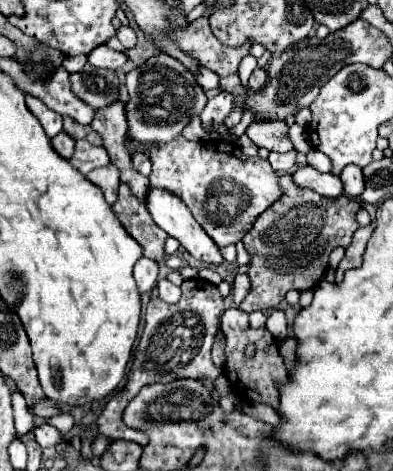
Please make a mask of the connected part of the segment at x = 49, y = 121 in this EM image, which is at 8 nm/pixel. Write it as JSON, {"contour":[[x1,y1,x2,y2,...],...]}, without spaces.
{"contour":[[26,95,26,105,38,117,38,121,42,123,48,137,54,137,54,135,58,135,62,131,62,117,56,111,48,109,44,105,44,101,40,101,40,99,32,97,32,95]]}

